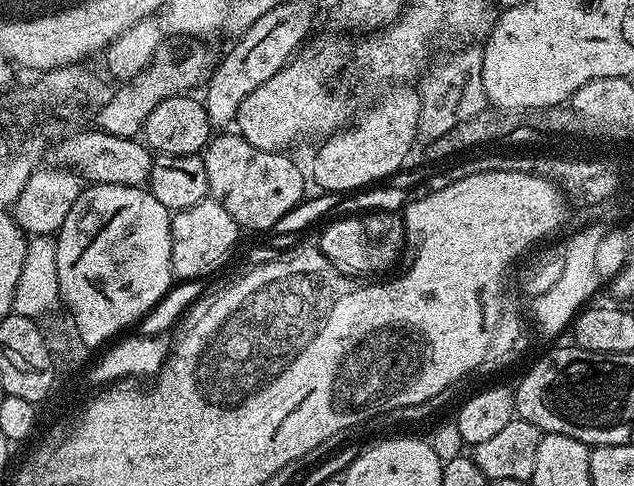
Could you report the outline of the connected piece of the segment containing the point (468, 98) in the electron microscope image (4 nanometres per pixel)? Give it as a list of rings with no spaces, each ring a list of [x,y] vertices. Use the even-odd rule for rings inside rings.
[[[462,47],[466,48],[444,57],[434,69],[431,67],[421,77],[423,80],[422,84],[420,83],[422,101],[418,119],[418,140],[423,145],[429,146],[436,138],[448,134],[452,126],[468,122],[468,118],[487,111],[488,101],[486,93],[482,90],[482,57],[476,54],[475,49],[474,52],[470,49],[473,47]]]

